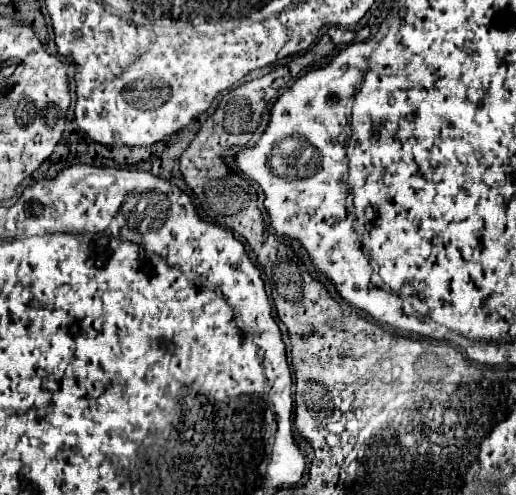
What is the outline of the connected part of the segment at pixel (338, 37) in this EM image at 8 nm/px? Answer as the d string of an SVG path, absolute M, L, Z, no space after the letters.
M328 28L328 36L330 36L330 42L332 42L334 46L350 44L350 42L354 42L354 38L356 38L354 30L348 30L348 28Z

